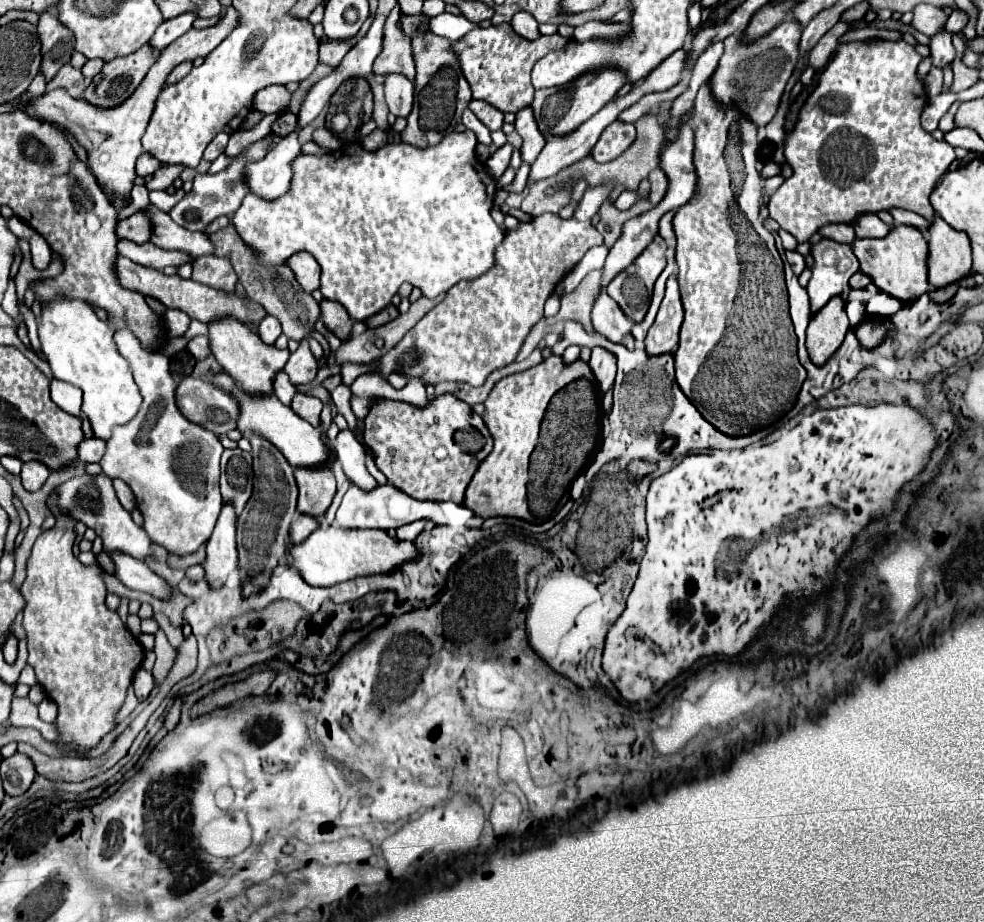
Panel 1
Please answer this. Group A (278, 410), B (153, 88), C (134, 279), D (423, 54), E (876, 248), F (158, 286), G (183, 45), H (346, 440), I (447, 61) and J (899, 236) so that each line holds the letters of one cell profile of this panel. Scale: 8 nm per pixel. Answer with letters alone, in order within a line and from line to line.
A
B G
C F
D I
E J
H

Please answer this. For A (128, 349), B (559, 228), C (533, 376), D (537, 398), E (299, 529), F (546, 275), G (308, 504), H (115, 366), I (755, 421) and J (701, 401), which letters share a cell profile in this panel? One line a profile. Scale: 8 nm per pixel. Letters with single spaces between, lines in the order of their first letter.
A
B F
C D
E
G
H
I J

